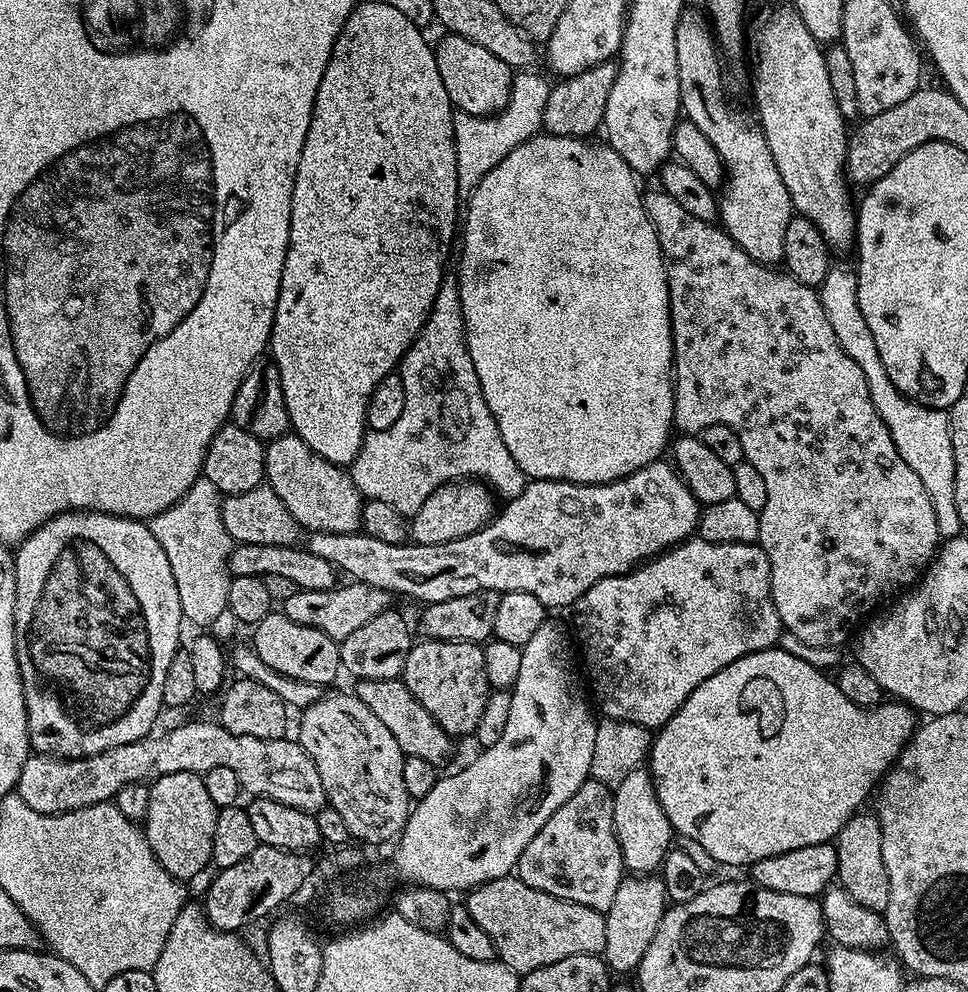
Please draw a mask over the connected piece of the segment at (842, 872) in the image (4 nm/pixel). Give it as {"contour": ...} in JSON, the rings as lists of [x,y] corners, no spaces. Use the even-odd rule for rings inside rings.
{"contour":[[[861,810],[852,816],[846,826],[837,834],[834,841],[838,854],[838,877],[839,887],[848,891],[850,898],[862,906],[881,914],[886,910],[886,902],[890,902],[890,878],[886,874],[886,862],[882,862],[882,826],[880,820],[871,811]]]}

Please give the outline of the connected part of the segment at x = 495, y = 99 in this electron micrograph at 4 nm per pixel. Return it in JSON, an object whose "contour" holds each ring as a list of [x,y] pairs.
{"contour":[[[444,34],[440,41],[435,41],[434,51],[438,74],[442,74],[442,86],[446,86],[446,94],[450,94],[453,109],[475,116],[494,116],[508,107],[514,70],[502,62],[502,58],[490,54],[490,50],[478,46],[478,42],[451,34]]]}

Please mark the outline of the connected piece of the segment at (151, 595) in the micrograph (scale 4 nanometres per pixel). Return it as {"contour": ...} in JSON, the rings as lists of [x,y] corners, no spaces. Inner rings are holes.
{"contour":[[[77,510],[75,512],[64,512],[60,516],[55,516],[46,521],[38,530],[34,530],[21,540],[14,552],[16,561],[16,597],[14,598],[14,634],[16,635],[16,657],[20,667],[20,677],[24,683],[24,701],[26,702],[26,714],[28,715],[28,742],[37,753],[45,756],[59,756],[61,760],[71,760],[77,756],[93,756],[102,754],[114,746],[126,746],[130,742],[138,742],[143,736],[149,735],[152,728],[159,718],[160,712],[164,708],[164,699],[162,698],[162,686],[166,682],[166,670],[170,666],[170,658],[181,647],[180,644],[180,624],[182,617],[180,614],[180,603],[178,602],[178,582],[174,582],[174,573],[170,571],[170,562],[166,559],[166,553],[162,546],[158,546],[158,538],[150,534],[147,523],[142,520],[132,520],[129,516],[111,516],[109,512],[98,512],[95,510]]]}

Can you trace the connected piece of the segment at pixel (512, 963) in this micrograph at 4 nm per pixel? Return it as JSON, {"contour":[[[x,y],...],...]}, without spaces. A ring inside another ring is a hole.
{"contour":[[[516,874],[471,889],[466,903],[470,918],[490,934],[499,963],[517,974],[562,962],[562,958],[600,956],[606,946],[603,912],[534,890],[534,886],[526,886]]]}

